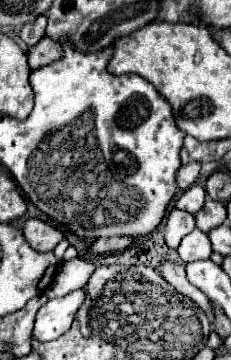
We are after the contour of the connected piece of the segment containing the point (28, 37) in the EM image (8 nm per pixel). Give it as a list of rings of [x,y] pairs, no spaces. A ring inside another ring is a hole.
[[[38,17],[36,25],[24,25],[24,29],[20,29],[20,39],[26,43],[26,47],[34,47],[44,37],[44,29],[46,17]]]

